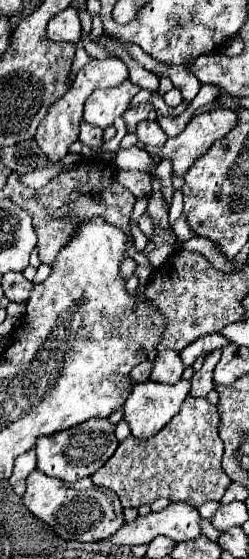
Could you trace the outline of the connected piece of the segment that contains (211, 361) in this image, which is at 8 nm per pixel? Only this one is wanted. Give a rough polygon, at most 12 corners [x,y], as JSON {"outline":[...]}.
{"outline":[[220,351],[206,355],[200,371],[192,375],[190,395],[206,397],[214,387],[212,371]]}

